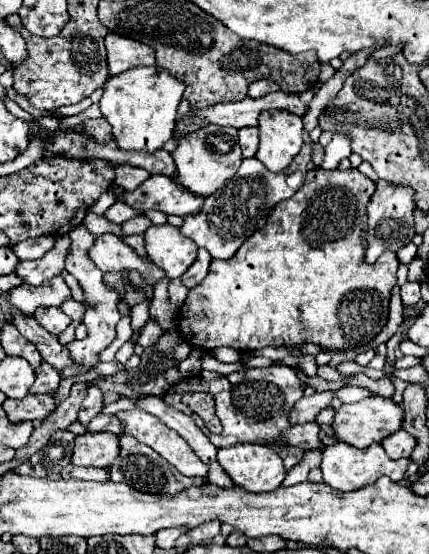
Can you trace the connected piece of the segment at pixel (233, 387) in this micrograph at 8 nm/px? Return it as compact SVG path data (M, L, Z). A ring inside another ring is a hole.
M267 367L267 369L247 369L243 373L231 373L217 381L199 381L197 385L187 385L183 391L209 391L215 397L215 411L221 419L223 433L207 433L215 447L231 447L235 443L259 443L275 449L285 463L285 469L291 471L303 457L305 451L299 447L279 447L281 433L291 427L289 413L295 403L303 397L303 385L297 379L291 367Z

